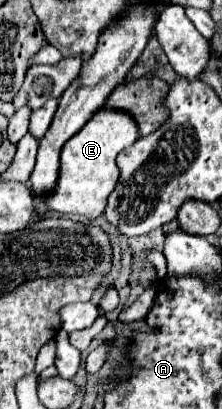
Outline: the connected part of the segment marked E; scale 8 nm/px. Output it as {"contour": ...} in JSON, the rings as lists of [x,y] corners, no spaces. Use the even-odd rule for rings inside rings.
{"contour":[[[117,109],[97,111],[83,125],[83,129],[75,133],[61,149],[57,187],[51,195],[45,195],[47,209],[65,215],[83,215],[87,219],[97,219],[105,211],[107,197],[119,179],[119,167],[115,163],[115,157],[125,147],[133,145],[137,137],[137,125],[129,113]]]}

